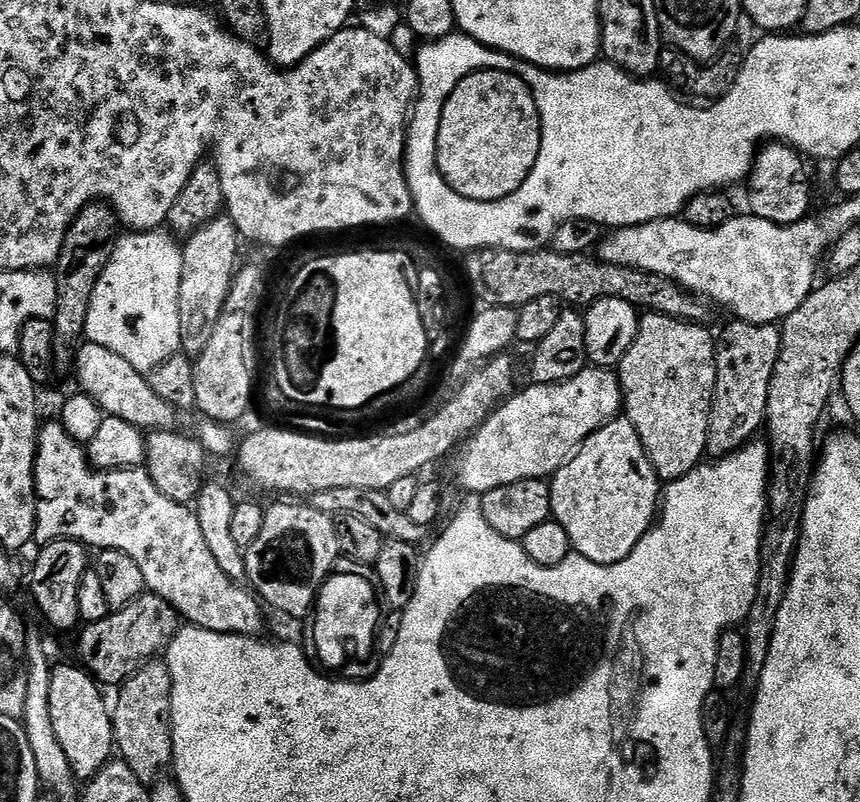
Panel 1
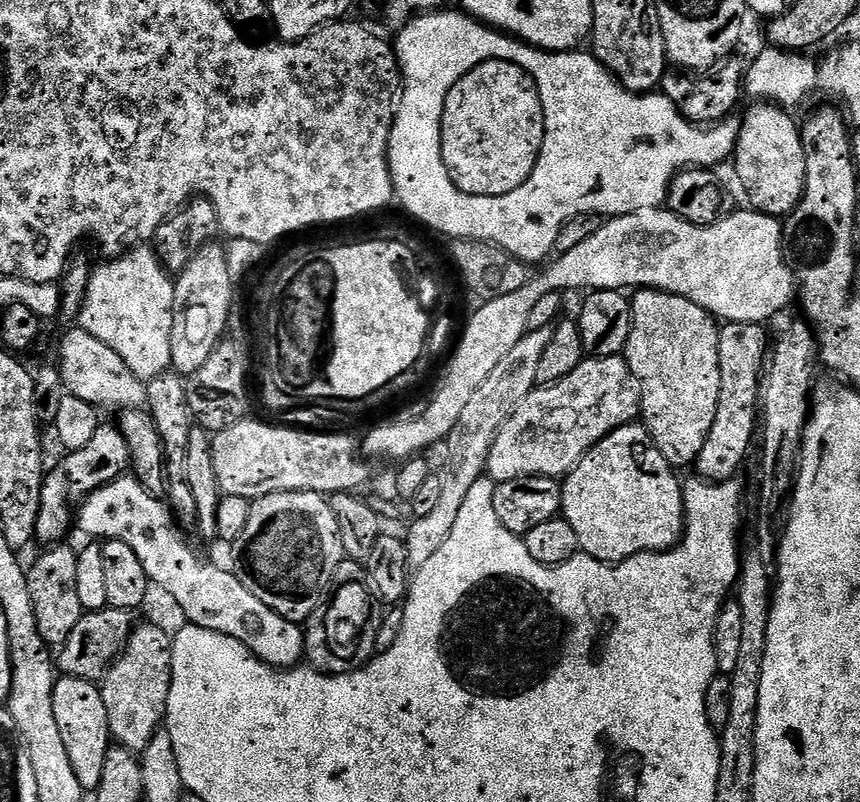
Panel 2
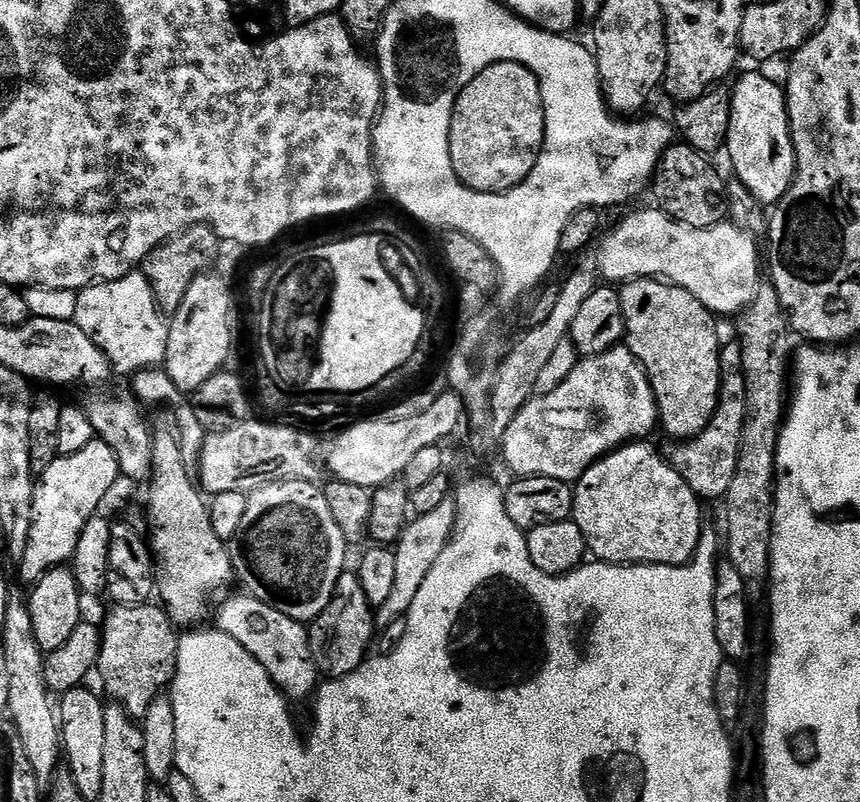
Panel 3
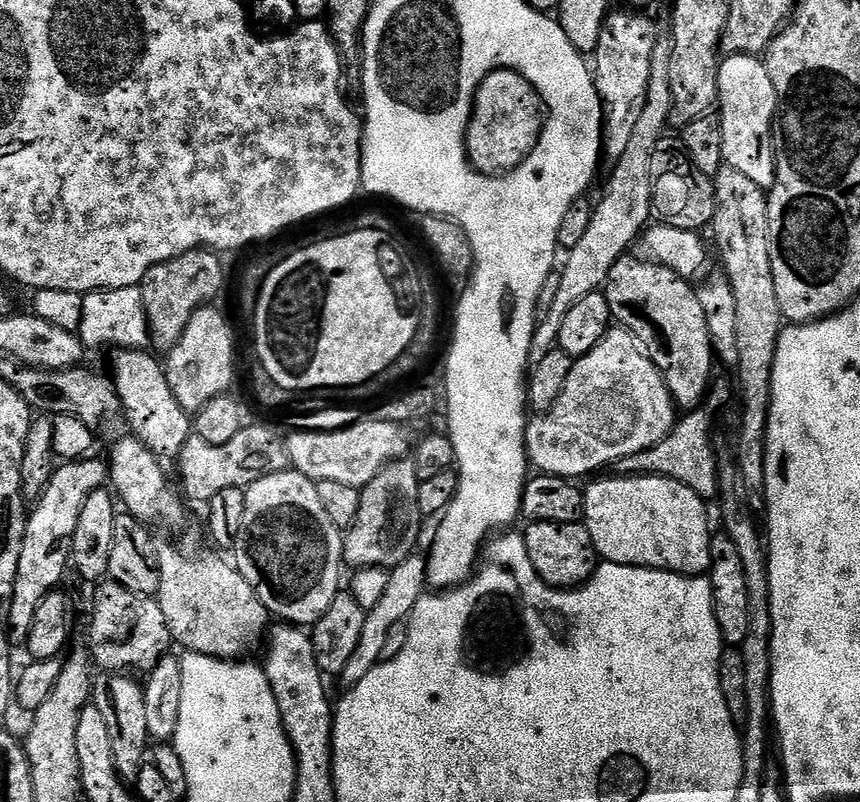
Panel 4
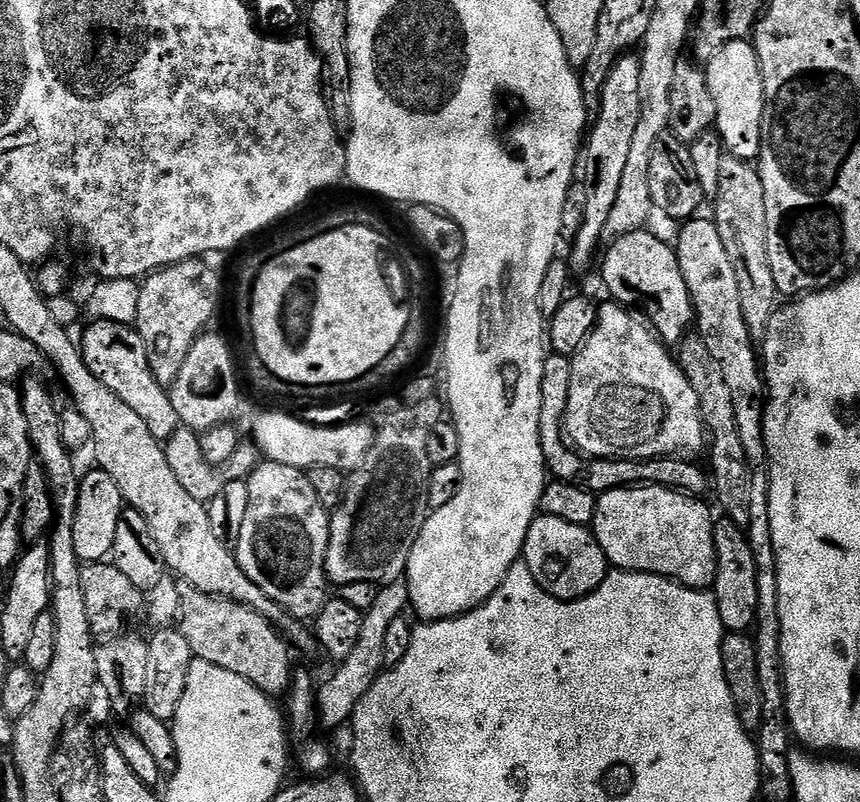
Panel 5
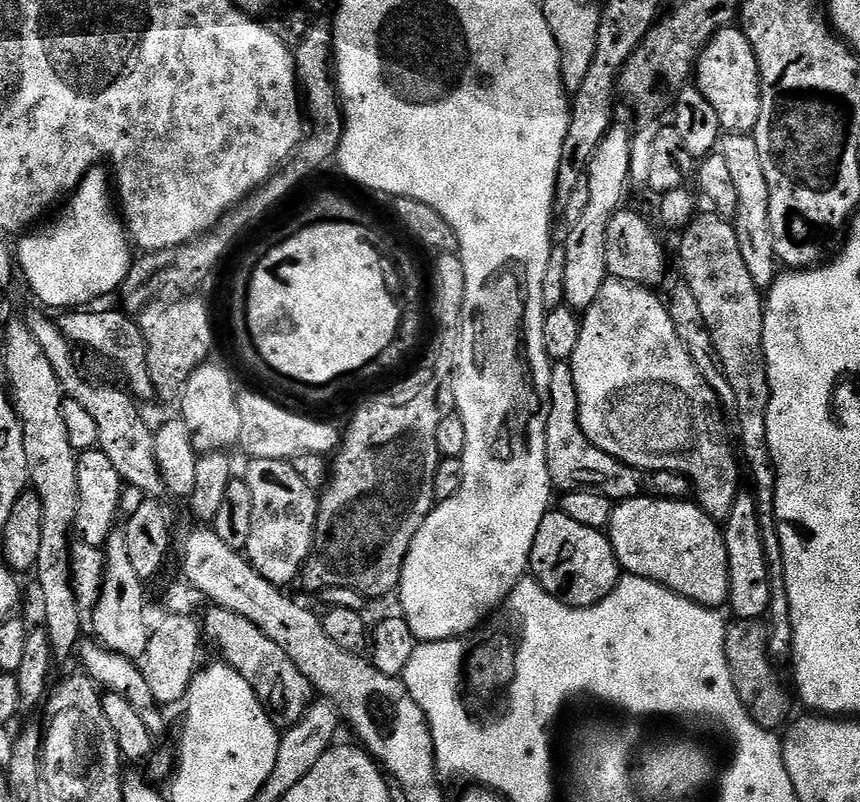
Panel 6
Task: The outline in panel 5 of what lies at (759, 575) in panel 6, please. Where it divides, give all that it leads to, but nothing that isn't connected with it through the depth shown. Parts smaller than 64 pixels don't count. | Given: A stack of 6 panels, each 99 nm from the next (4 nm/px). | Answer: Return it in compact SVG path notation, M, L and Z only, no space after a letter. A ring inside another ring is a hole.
M727 518L717 519L715 525L716 577L710 591L716 598L725 629L747 633L755 625L758 614L758 570L754 566L754 550L750 550L750 542L741 525Z

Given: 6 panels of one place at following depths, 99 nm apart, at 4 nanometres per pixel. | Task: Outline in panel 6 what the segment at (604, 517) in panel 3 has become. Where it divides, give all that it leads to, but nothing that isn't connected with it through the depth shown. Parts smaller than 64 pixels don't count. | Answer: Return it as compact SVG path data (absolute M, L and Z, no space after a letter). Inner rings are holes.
M656 496L619 501L613 507L606 535L627 575L653 580L705 608L727 605L730 566L724 533L721 525L709 518L699 504L687 499L659 500Z

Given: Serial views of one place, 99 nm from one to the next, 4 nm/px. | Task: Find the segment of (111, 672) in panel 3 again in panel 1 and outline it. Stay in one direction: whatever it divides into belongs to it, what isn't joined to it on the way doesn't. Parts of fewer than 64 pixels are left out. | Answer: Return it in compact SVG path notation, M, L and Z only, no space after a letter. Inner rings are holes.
M159 659L148 661L139 672L119 685L118 692L120 697L116 704L114 700L111 714L119 759L128 763L130 770L134 770L134 774L143 784L151 786L167 773L164 772L167 768L169 771L172 764L172 675L168 672L167 663Z

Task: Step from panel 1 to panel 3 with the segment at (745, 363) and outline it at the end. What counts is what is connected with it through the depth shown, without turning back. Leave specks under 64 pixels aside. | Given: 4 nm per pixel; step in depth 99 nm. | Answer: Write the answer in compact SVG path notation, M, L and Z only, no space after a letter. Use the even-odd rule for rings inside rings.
M725 343L720 349L720 401L714 410L714 418L710 418L702 434L673 443L673 448L666 452L667 464L682 474L682 482L686 482L701 501L723 501L730 490L730 481L738 467L738 446L742 446L742 426L746 426L746 378L742 370L742 350L739 343Z

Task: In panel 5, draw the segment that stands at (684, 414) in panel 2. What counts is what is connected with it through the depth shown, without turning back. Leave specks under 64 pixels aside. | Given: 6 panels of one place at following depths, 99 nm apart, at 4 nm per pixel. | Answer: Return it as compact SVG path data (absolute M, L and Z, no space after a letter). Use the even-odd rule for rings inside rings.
M642 227L615 237L608 250L603 251L600 276L615 303L636 310L644 308L643 315L656 335L665 344L676 346L689 335L694 324L690 290L686 290L686 278L682 278L682 266L678 266L675 247L648 231L647 227Z

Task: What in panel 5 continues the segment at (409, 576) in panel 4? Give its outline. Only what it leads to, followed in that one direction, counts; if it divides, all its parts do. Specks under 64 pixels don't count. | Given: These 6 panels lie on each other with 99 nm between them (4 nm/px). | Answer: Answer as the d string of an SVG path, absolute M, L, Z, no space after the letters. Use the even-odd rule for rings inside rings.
M397 582L377 591L374 598L374 606L364 613L362 631L358 634L358 642L354 650L335 665L336 673L329 678L325 684L321 683L316 689L316 711L318 713L318 724L323 728L340 728L351 721L358 702L362 702L364 695L374 686L374 682L385 671L386 665L386 633L394 623L394 618L405 615L409 611L410 601L408 598L408 585Z

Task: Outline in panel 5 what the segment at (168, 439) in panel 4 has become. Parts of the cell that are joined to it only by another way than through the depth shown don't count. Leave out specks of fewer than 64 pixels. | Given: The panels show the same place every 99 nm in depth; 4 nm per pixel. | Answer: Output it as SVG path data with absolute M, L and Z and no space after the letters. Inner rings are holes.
M93 319L90 324L92 325L85 330L84 337L79 337L78 340L82 358L86 366L90 366L90 374L94 374L94 378L98 378L98 382L102 382L109 390L114 390L114 394L118 394L118 398L122 398L122 402L126 402L130 410L135 410L138 418L146 422L146 427L150 434L154 434L154 438L167 442L170 434L174 434L174 430L181 427L181 423L174 410L169 389L160 384L158 378L154 378L154 370L150 370L150 362L146 358L146 342L136 333L132 324L101 319Z

